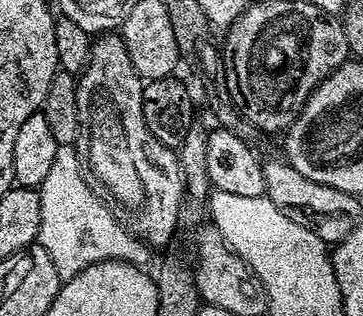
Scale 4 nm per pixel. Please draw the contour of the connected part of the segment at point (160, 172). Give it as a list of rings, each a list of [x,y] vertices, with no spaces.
[[[121,33],[99,34],[91,41],[90,59],[81,74],[77,75],[76,81],[76,112],[80,120],[76,147],[81,169],[110,193],[108,206],[130,234],[141,239],[150,248],[168,245],[178,226],[178,217],[182,214],[182,197],[188,193],[186,175],[182,173],[179,155],[171,147],[160,144],[160,140],[156,140],[156,136],[148,132],[148,124],[144,124],[144,82],[138,77],[128,56],[128,48]]]

